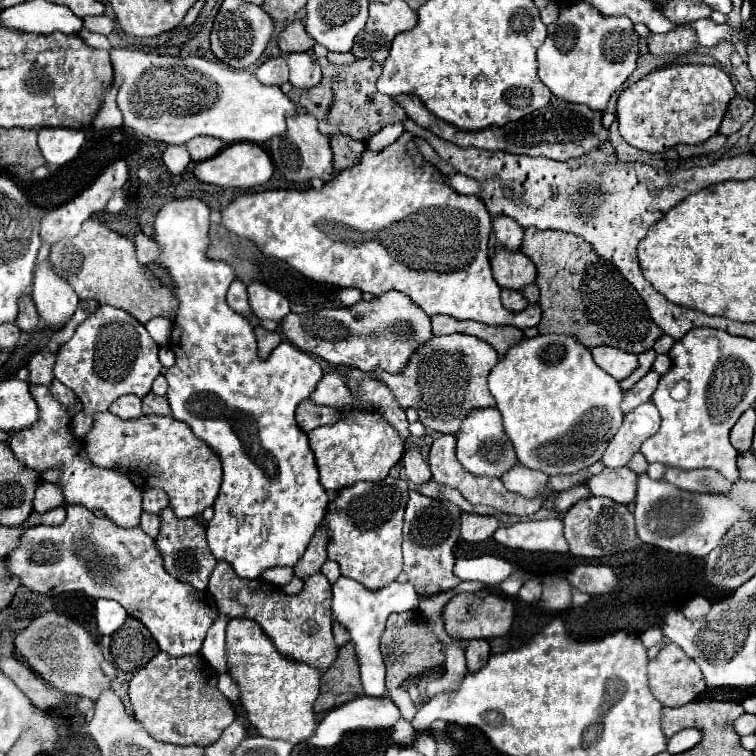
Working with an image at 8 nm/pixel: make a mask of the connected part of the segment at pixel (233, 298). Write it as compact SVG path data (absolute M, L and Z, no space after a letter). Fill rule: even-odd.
M235 279L227 291L227 305L243 315L245 319L251 319L251 307L247 303L247 285L241 281L241 279Z

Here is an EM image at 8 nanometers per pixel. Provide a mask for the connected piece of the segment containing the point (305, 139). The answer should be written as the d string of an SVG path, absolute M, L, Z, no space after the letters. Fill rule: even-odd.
M307 113L293 115L287 119L287 135L279 139L271 139L267 145L267 151L271 155L273 165L285 175L289 181L311 181L313 177L319 177L323 181L329 181L333 177L331 169L331 147L329 147L329 137L319 133L315 117Z

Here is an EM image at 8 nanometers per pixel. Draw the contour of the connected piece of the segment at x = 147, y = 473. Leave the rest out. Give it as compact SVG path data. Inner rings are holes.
M97 413L95 415L95 423L91 427L91 431L85 437L85 449L91 457L91 461L99 467L107 467L107 469L115 469L127 477L133 479L133 483L141 489L145 487L159 487L163 489L169 499L171 499L171 507L175 511L177 517L185 519L185 517L195 517L199 513L203 513L207 507L213 505L219 485L221 485L221 461L219 457L201 441L193 435L191 427L185 425L183 421L169 417L137 417L137 419L117 419L115 415L107 413Z

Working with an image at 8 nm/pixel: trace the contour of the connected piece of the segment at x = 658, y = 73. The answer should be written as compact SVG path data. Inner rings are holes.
M667 65L625 87L617 99L621 137L647 153L661 153L679 143L697 145L719 131L729 101L735 97L729 75L715 65Z

